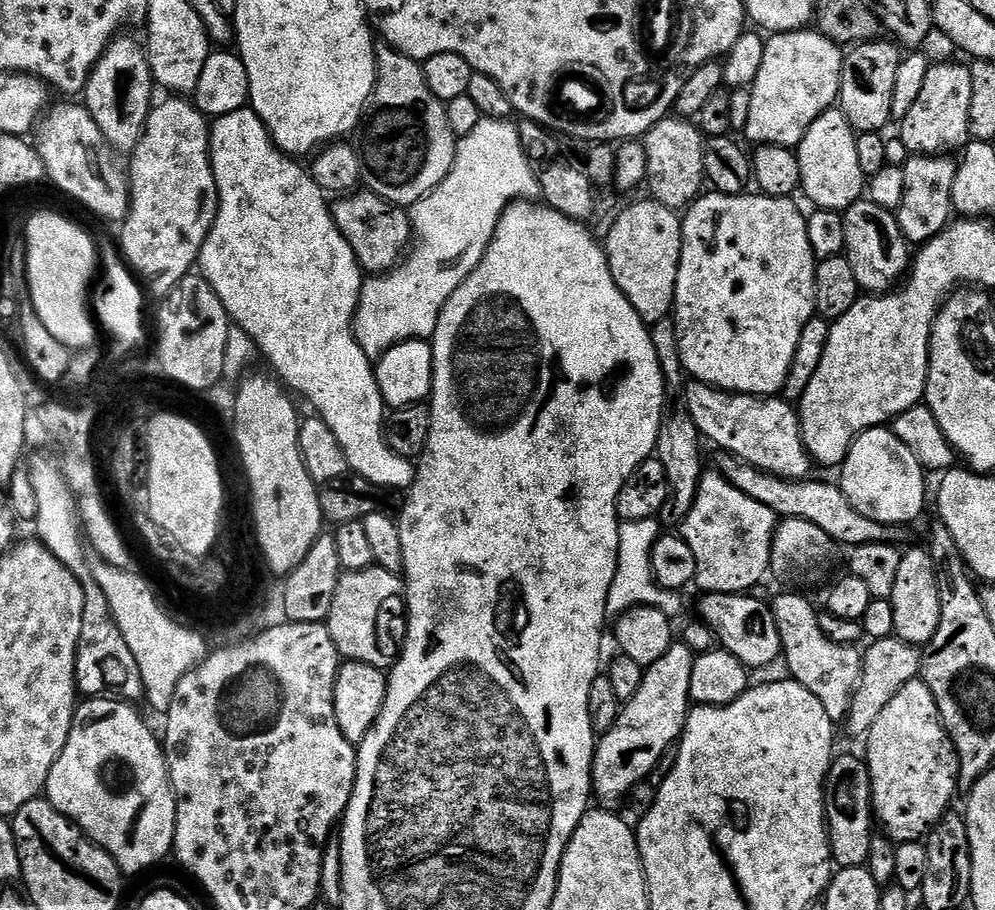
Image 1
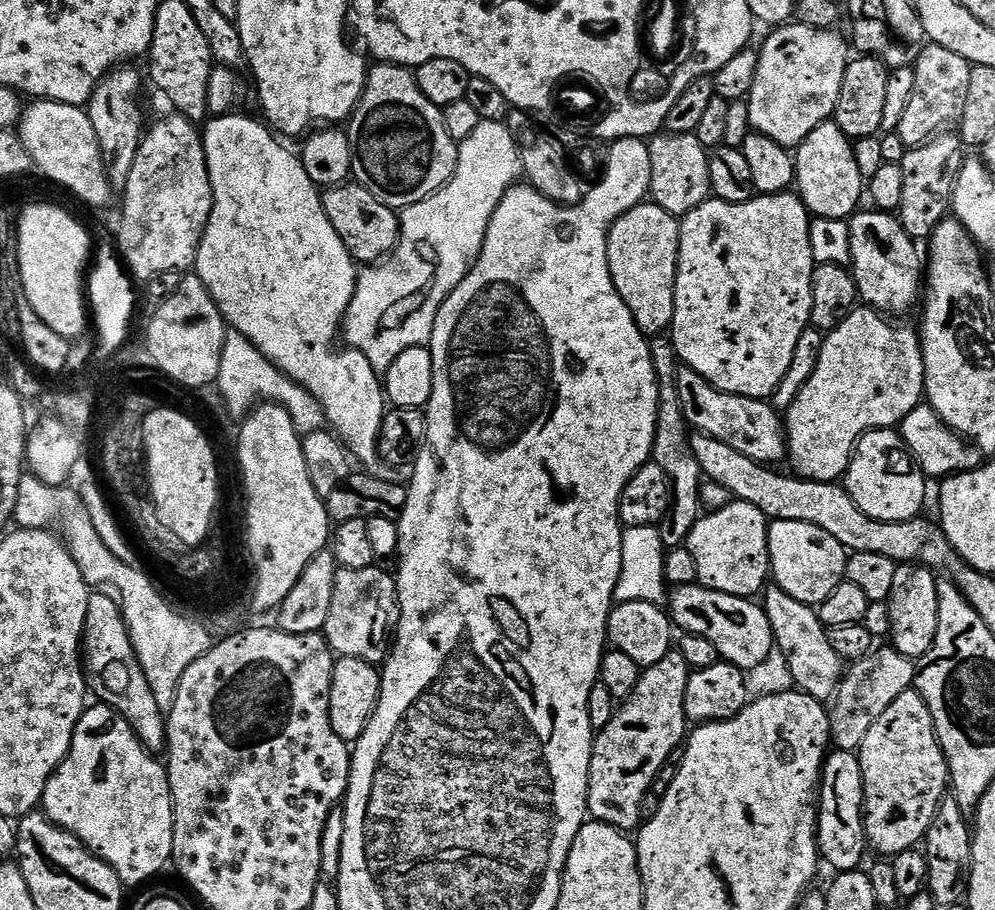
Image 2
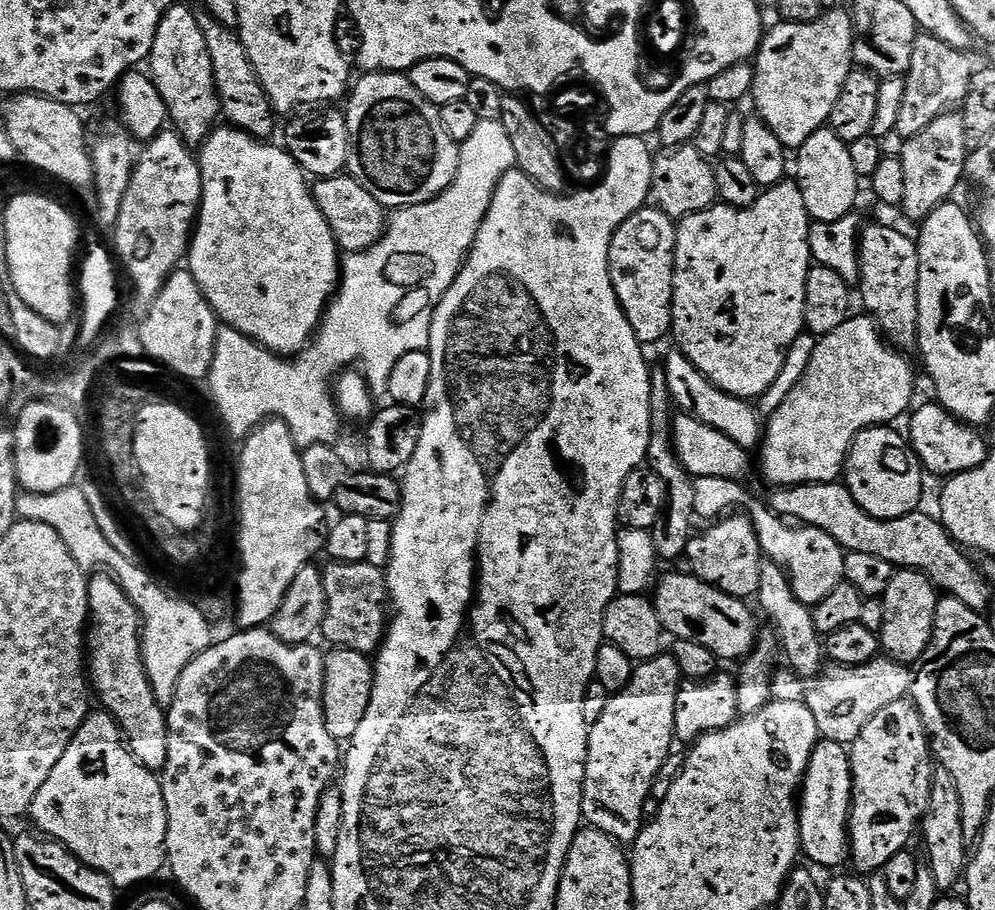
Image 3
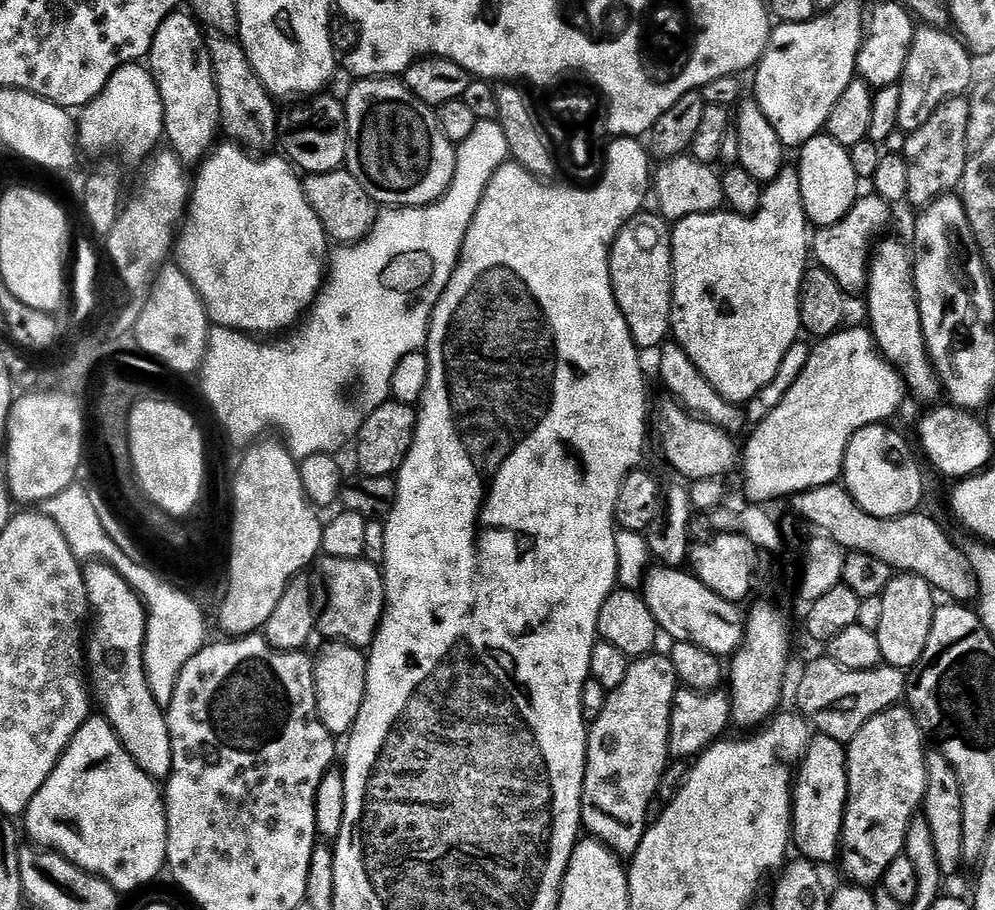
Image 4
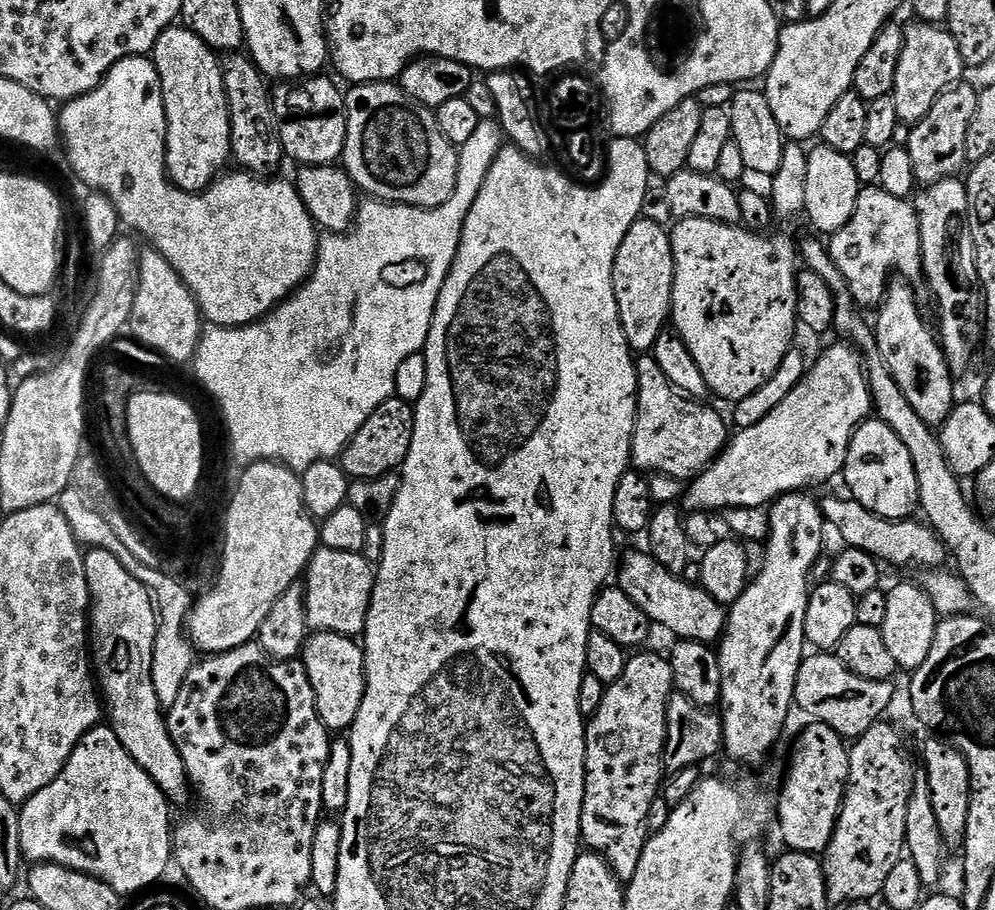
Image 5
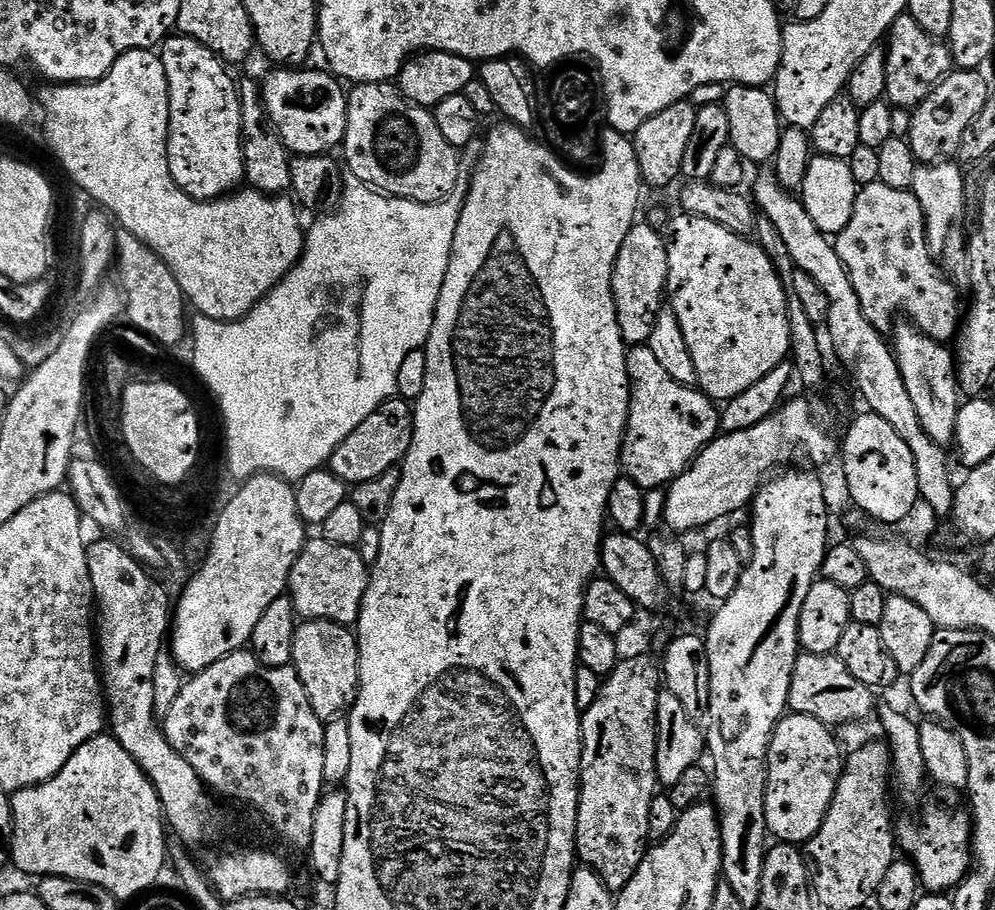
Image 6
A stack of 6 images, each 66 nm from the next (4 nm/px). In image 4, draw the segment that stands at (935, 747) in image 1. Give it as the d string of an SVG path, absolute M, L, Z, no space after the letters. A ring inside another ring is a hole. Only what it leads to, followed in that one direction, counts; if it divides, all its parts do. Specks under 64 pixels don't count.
M893 706L887 708L882 714L878 714L874 718L870 718L870 722L866 722L866 726L862 726L862 730L858 730L858 734L854 739L847 741L846 751L848 753L848 806L844 810L844 829L840 831L840 850L838 853L838 864L844 867L844 872L849 876L851 883L856 886L873 886L879 885L886 874L886 866L890 866L890 862L894 862L894 858L898 858L904 851L904 843L908 840L908 827L912 824L912 819L917 819L918 813L921 811L924 795L926 794L926 747L924 748L925 733L921 732L920 724L916 721L911 711L904 706Z

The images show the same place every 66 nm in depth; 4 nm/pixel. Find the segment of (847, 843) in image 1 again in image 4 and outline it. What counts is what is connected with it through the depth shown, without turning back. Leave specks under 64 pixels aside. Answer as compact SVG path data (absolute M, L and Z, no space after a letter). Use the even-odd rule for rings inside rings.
M828 735L811 737L808 750L798 768L792 794L792 838L801 857L825 866L837 859L840 831L844 829L844 810L848 806L848 753L845 745Z

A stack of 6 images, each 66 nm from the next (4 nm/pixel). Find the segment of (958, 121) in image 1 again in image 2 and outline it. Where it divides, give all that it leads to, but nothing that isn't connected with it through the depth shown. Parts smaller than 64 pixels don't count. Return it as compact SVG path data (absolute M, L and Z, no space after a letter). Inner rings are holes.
M925 43L914 65L914 94L906 106L906 114L902 114L902 122L896 127L905 149L921 148L927 140L951 129L948 127L951 124L953 127L962 118L969 97L972 69L973 65L968 64L966 58L937 44Z

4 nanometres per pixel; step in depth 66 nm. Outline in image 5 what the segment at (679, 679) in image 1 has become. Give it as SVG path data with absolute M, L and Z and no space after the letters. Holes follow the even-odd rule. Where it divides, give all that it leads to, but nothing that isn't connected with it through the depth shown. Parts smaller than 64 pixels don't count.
M640 650L628 656L626 670L618 682L604 689L602 704L586 724L586 778L584 779L584 801L580 819L580 839L587 851L595 852L605 860L612 873L621 882L634 878L638 862L642 862L644 845L650 835L648 815L650 802L658 799L662 792L662 777L665 775L664 739L666 738L666 706L674 691L672 666L667 655Z

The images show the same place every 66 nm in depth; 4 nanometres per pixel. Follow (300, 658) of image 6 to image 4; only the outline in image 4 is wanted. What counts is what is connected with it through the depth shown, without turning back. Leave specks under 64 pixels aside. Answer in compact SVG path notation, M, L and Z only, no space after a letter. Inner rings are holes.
M339 642L325 643L320 657L315 657L316 665L316 709L322 726L333 737L344 738L351 733L354 722L358 722L358 710L366 698L368 685L368 658L361 649Z

